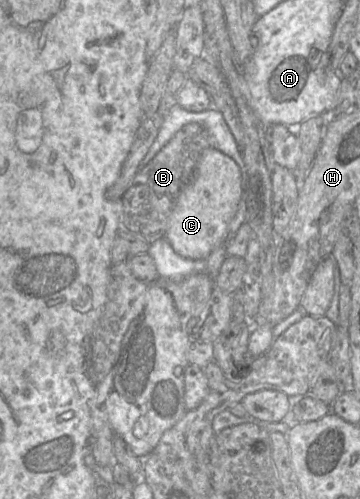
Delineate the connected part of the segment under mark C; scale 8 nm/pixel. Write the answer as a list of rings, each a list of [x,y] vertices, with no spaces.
[[[208,147],[195,172],[179,194],[172,209],[165,238],[181,257],[200,260],[227,241],[229,225],[234,218],[242,194],[242,172],[231,157]]]

